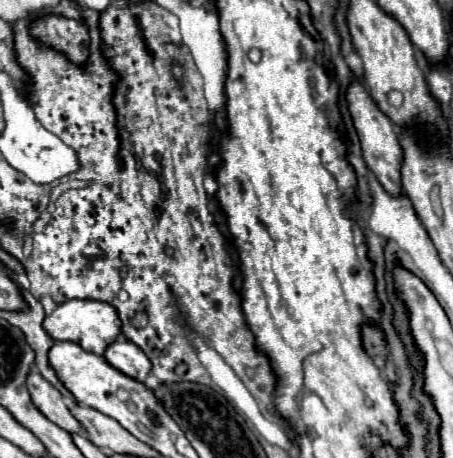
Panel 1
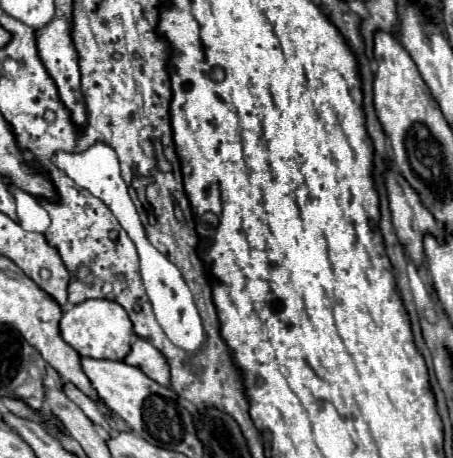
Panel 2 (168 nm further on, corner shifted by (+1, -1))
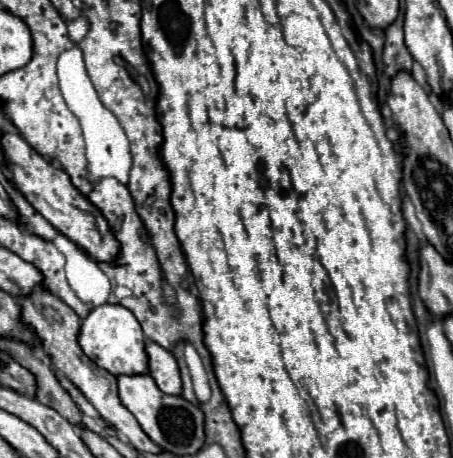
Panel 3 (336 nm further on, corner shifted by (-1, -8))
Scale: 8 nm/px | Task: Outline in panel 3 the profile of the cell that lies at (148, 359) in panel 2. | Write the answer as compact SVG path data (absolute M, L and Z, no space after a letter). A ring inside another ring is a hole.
M155 342L147 344L147 354L149 354L149 374L153 376L157 386L165 394L179 396L181 394L181 376L179 376L179 366L177 366L175 356Z

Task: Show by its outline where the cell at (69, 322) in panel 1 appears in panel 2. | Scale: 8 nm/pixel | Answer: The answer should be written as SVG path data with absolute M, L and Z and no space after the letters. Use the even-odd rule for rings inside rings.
M87 299L71 309L63 311L59 331L65 343L69 343L79 355L93 359L117 359L121 361L129 353L133 339L133 325L121 305L109 299Z

